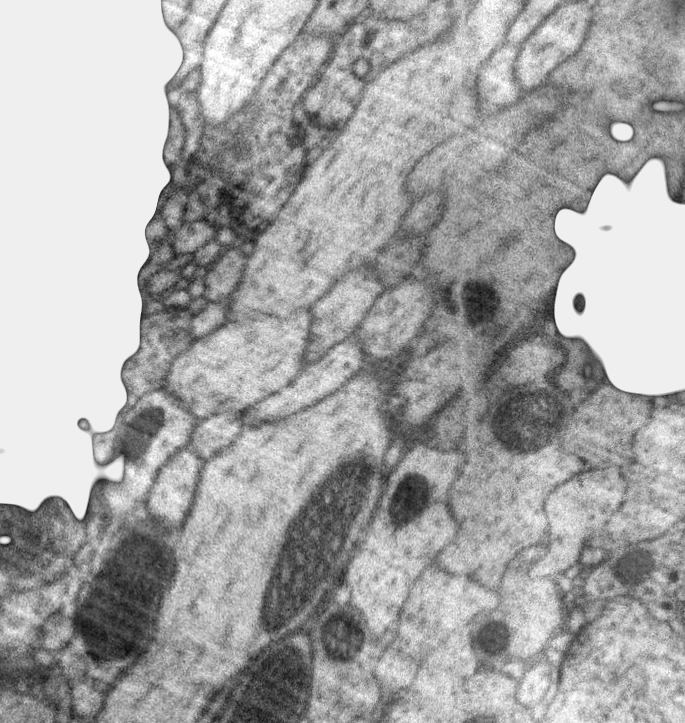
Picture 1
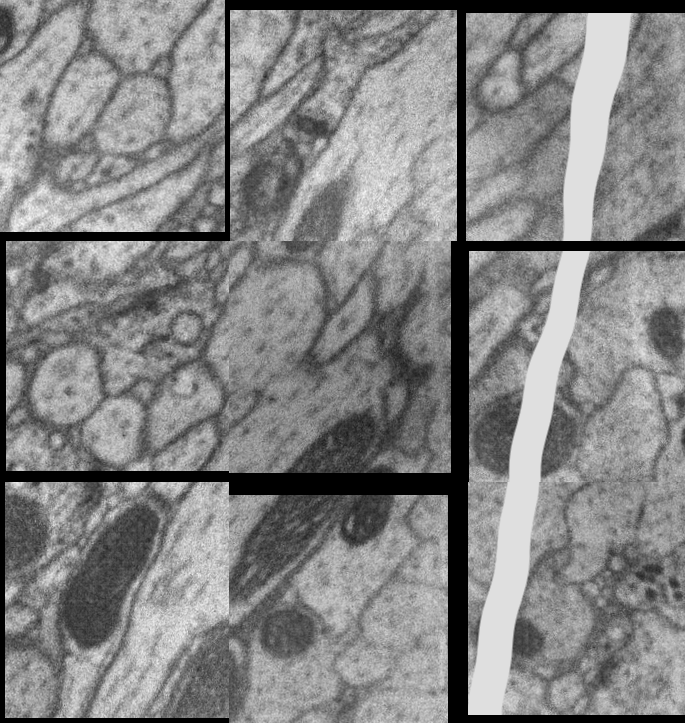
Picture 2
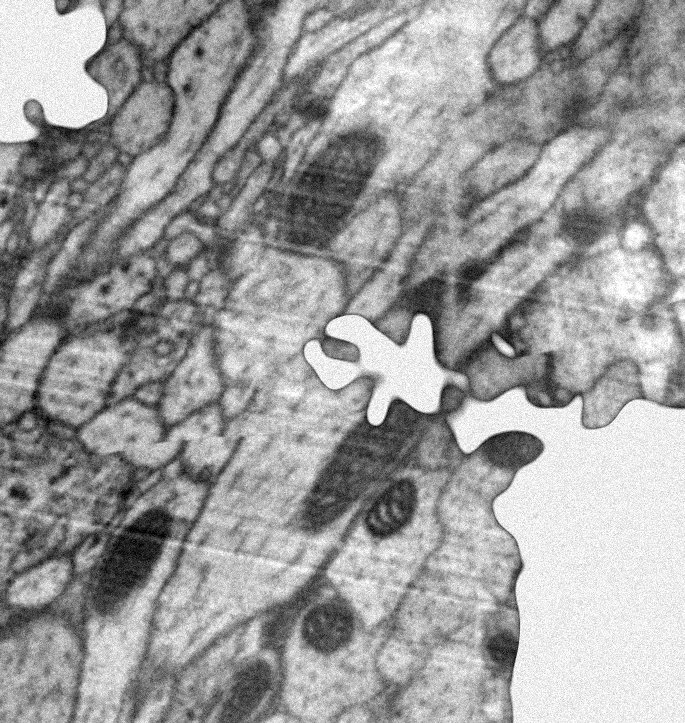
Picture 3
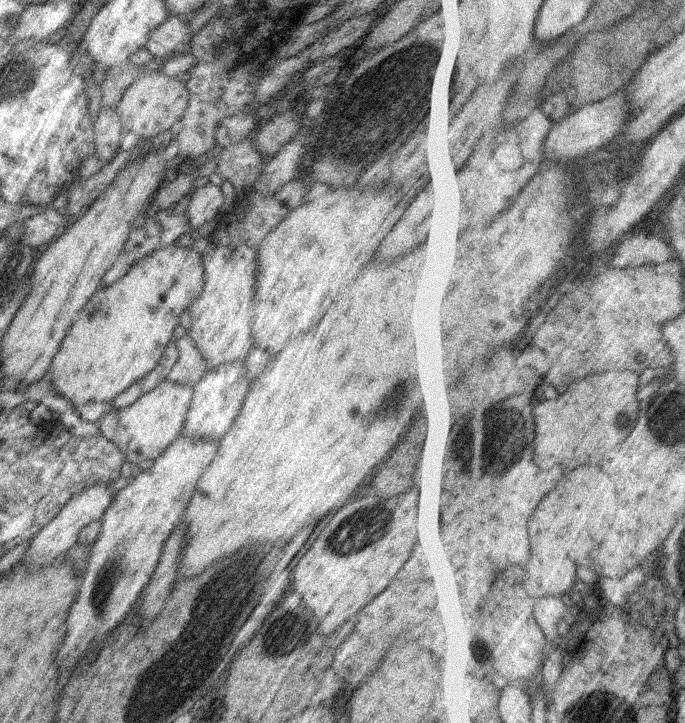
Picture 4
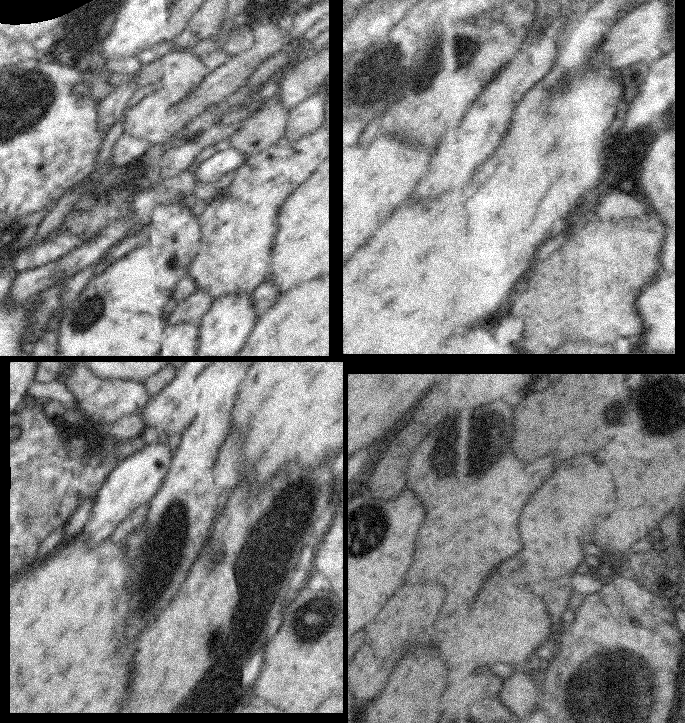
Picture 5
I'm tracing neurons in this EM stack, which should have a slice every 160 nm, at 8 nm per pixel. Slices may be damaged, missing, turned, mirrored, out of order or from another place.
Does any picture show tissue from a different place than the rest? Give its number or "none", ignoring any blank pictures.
none

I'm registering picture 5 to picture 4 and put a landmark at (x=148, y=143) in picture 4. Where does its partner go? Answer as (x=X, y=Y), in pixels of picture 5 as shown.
(x=146, y=157)

